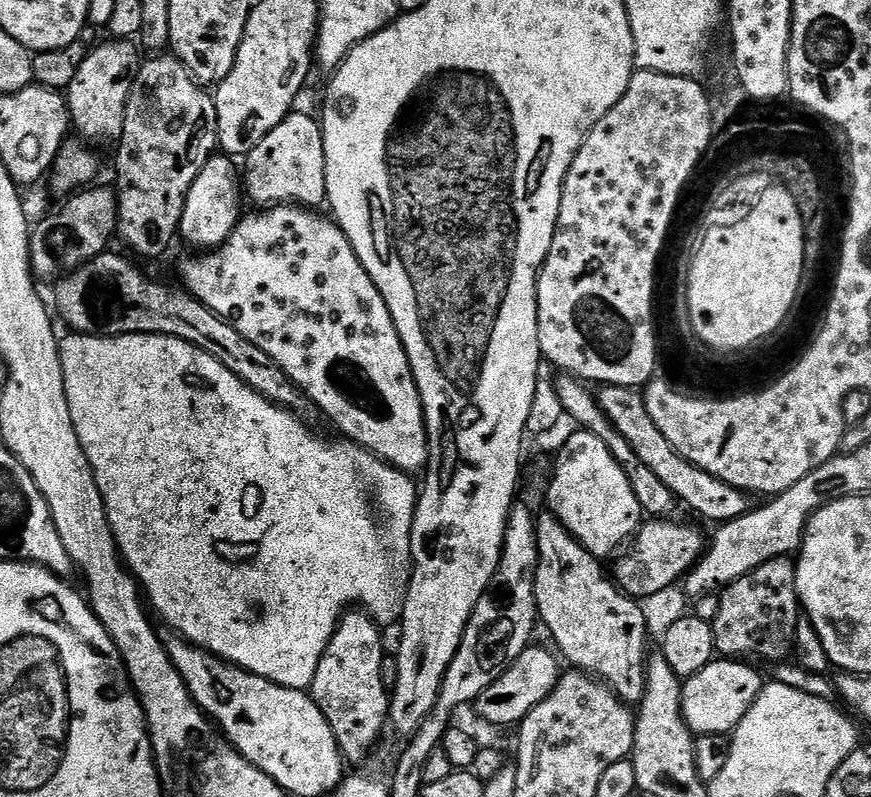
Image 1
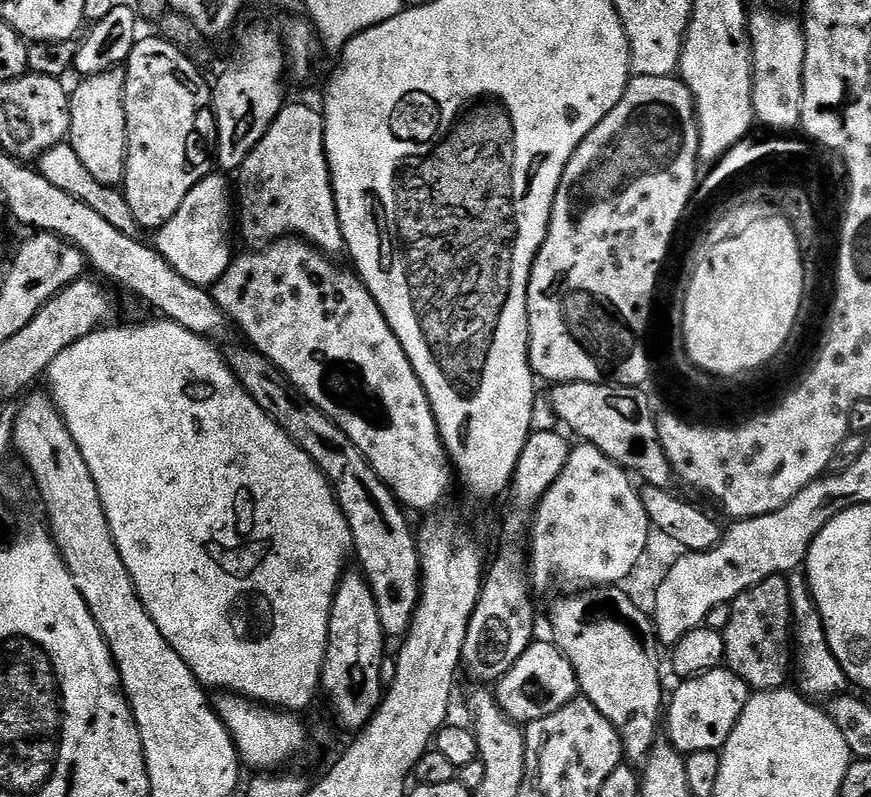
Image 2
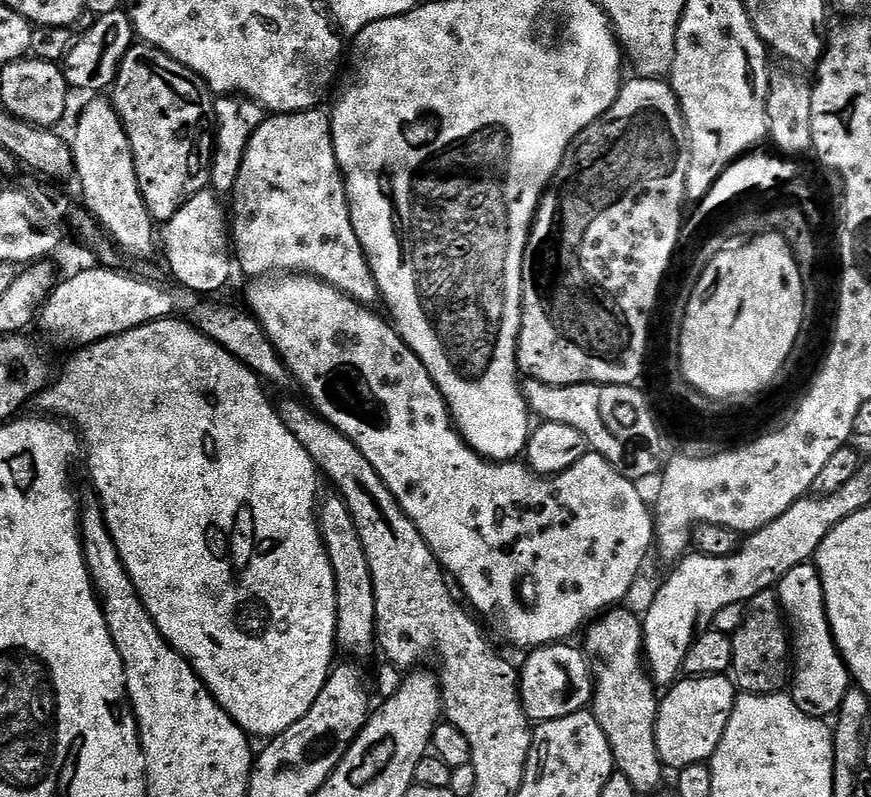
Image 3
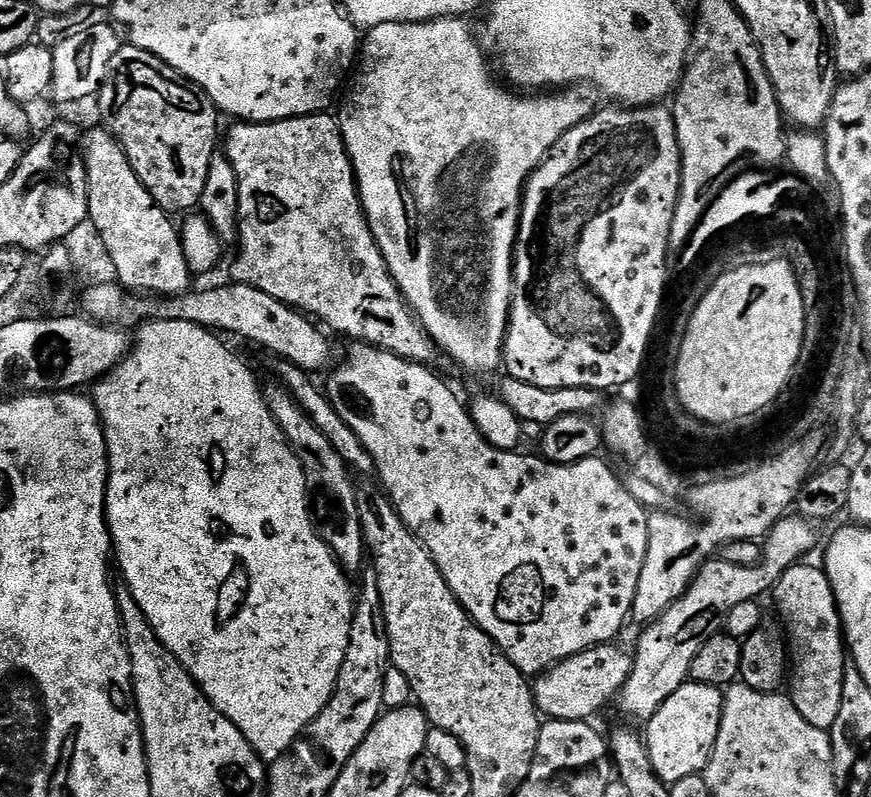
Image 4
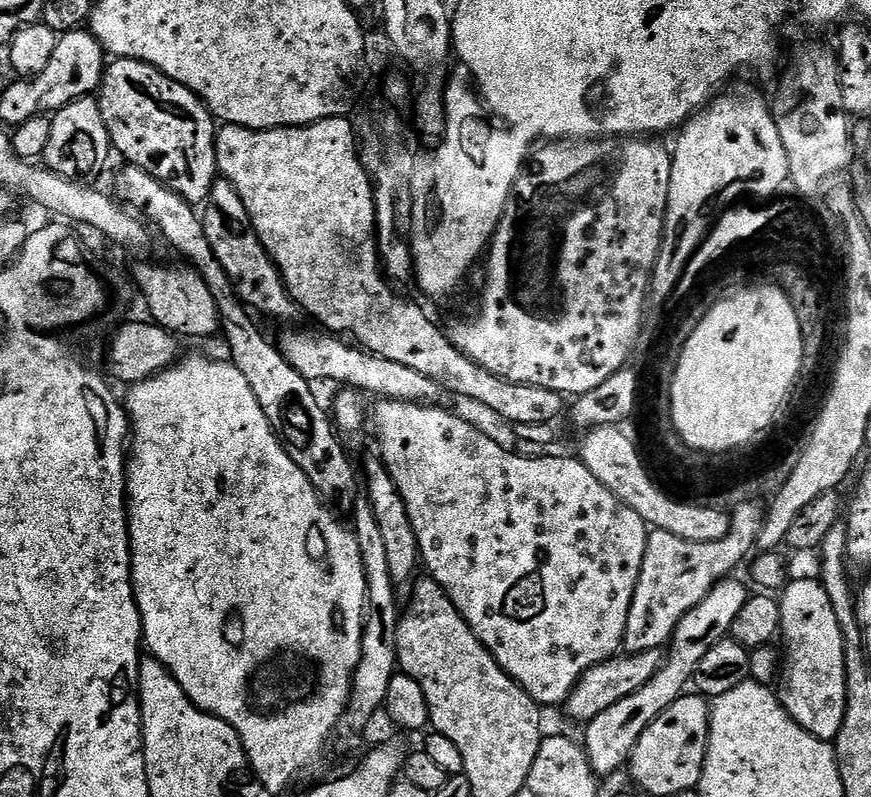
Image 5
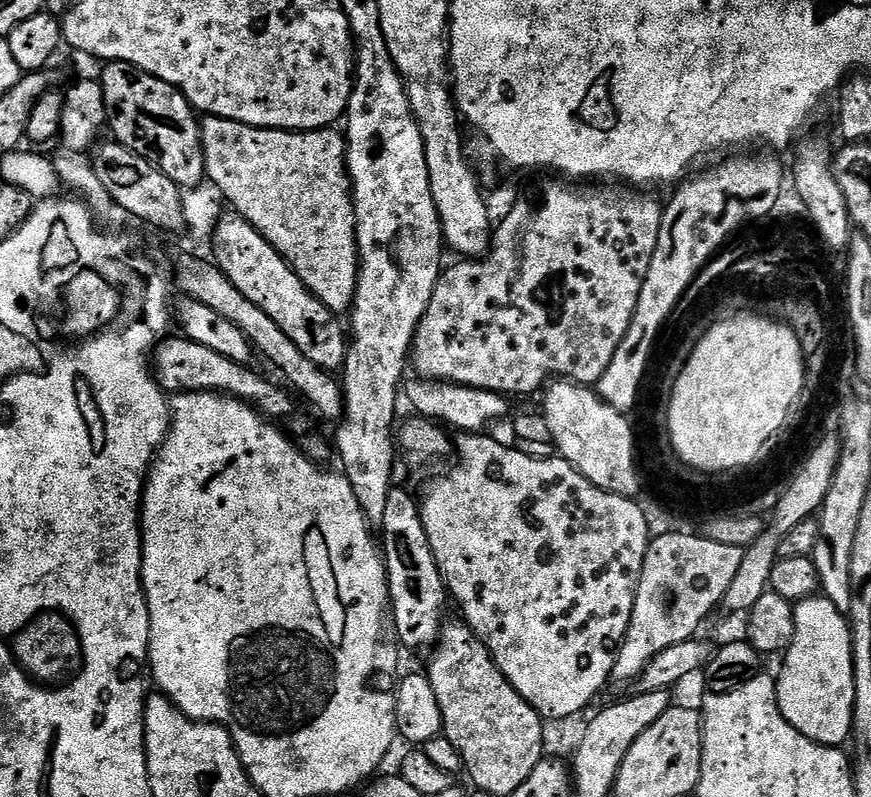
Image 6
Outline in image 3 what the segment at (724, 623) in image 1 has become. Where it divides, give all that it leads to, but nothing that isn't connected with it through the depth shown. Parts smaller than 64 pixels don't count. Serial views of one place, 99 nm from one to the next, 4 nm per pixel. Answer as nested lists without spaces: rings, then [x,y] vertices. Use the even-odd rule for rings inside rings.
[[[775,591],[754,594],[744,604],[744,617],[738,630],[731,635],[734,646],[734,658],[730,669],[731,679],[741,693],[753,696],[771,696],[785,691],[790,680],[790,633],[783,610],[780,609],[780,598]]]

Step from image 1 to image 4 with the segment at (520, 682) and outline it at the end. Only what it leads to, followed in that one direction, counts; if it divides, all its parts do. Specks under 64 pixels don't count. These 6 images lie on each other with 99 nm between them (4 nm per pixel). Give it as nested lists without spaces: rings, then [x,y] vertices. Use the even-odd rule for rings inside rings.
[[[613,642],[587,648],[535,677],[532,696],[541,717],[550,720],[591,721],[592,716],[598,715],[611,700],[613,703],[632,673],[633,653],[618,645]]]

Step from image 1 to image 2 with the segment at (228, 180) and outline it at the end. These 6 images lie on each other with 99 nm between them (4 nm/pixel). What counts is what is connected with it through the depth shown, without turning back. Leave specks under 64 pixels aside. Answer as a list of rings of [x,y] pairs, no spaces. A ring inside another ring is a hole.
[[[211,172],[194,186],[170,222],[155,231],[153,247],[187,281],[200,287],[213,287],[234,259],[228,234],[234,218],[234,194],[223,173]]]

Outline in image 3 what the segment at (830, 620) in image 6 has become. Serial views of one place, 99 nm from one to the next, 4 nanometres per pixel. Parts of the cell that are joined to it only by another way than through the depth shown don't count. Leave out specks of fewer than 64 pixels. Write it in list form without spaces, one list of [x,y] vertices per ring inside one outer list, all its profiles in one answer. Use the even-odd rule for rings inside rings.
[[[815,563],[799,564],[787,572],[778,585],[780,609],[783,610],[790,633],[790,652],[794,663],[790,668],[790,695],[807,716],[835,717],[850,687],[848,668],[830,630],[826,602],[822,594],[822,578]]]

